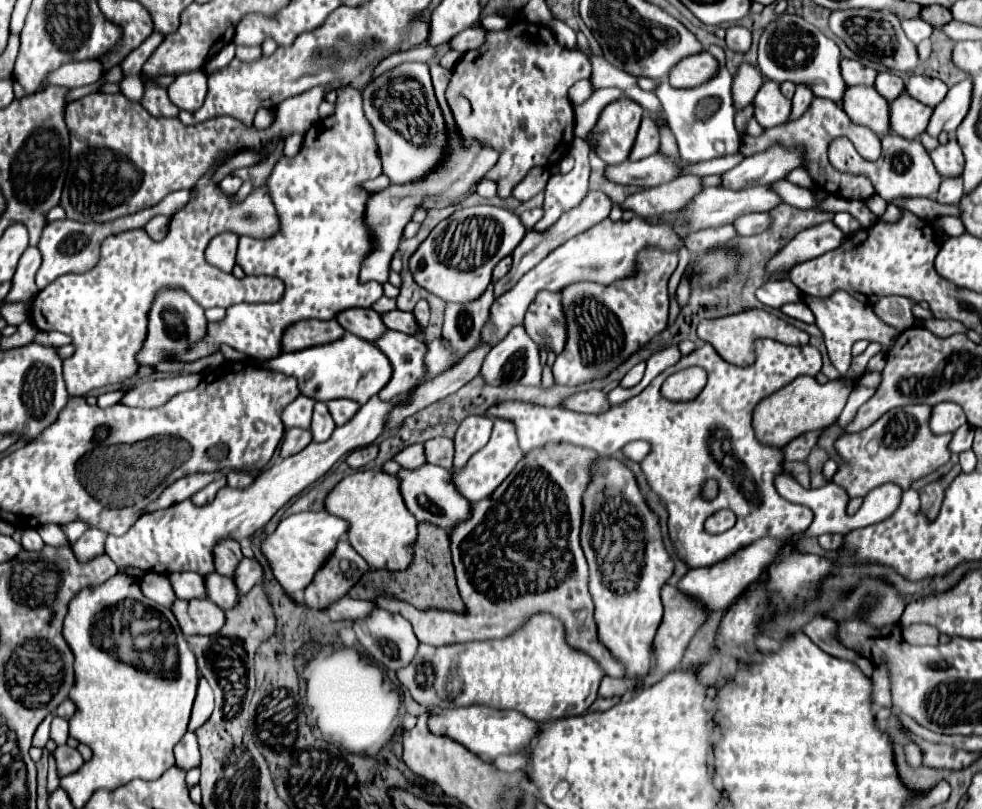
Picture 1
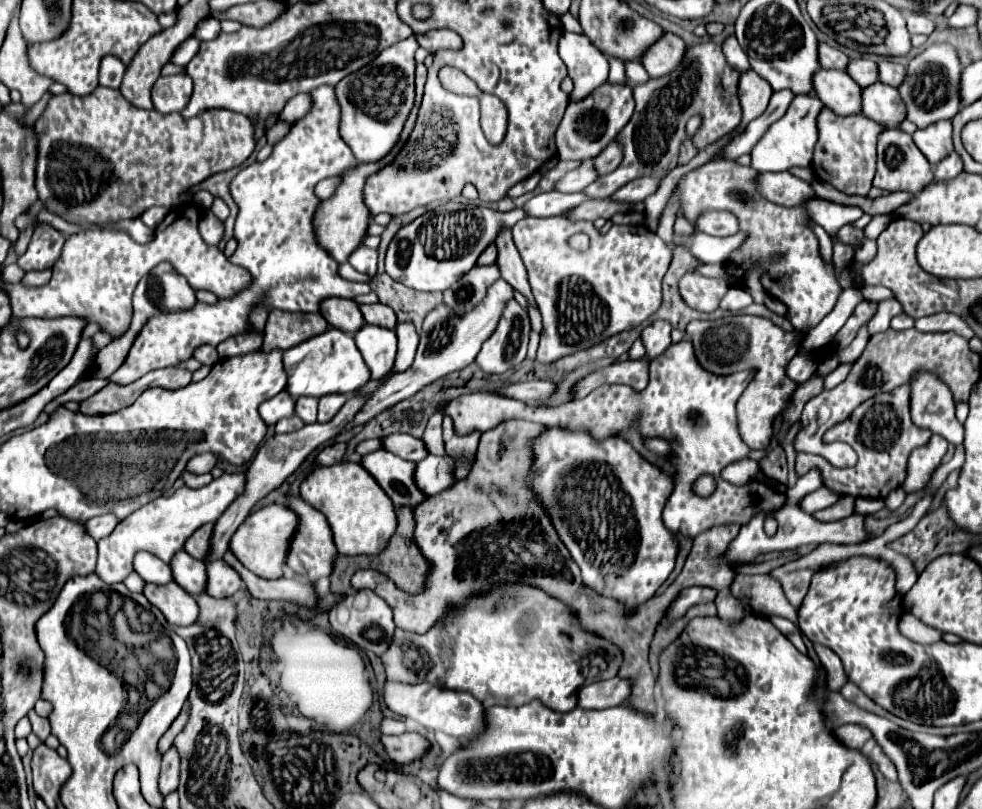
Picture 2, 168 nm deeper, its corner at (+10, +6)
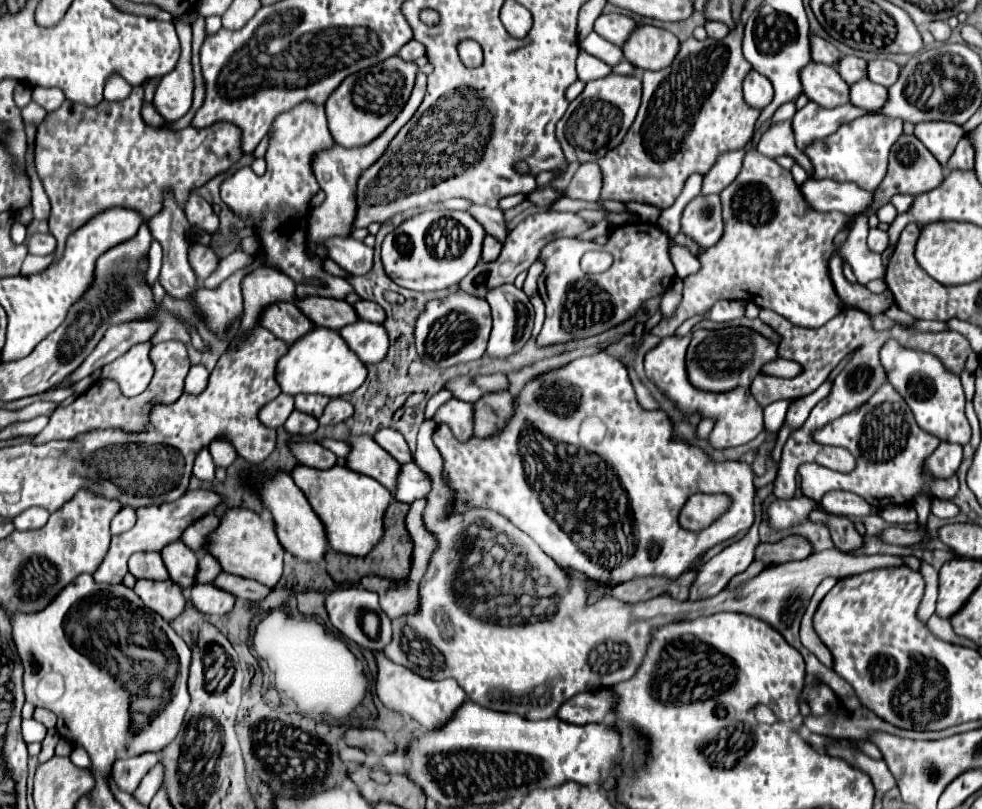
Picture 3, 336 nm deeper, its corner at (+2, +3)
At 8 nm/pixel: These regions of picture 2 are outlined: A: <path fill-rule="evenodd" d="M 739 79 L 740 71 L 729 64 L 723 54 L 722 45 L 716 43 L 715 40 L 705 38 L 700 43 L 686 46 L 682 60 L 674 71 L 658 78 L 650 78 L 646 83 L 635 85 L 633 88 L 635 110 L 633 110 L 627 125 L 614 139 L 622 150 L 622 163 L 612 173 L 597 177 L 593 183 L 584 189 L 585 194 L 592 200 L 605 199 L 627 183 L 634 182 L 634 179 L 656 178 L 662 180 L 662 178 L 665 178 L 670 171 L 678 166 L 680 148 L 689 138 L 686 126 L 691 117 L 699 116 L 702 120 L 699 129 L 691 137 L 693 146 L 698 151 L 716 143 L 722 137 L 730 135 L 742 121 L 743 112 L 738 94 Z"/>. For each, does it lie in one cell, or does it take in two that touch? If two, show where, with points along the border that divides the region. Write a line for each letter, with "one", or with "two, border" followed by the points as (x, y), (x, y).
A: one

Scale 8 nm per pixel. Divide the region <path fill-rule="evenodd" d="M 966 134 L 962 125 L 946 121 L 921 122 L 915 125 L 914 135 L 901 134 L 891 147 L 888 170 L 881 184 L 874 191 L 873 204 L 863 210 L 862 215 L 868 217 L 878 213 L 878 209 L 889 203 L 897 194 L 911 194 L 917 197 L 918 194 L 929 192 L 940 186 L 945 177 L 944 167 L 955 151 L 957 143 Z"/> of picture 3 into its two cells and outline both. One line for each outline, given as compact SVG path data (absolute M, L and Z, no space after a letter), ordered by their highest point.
M946 121L921 122L915 125L914 130L915 137L943 167L947 165L957 143L966 134L962 125Z
M901 134L897 142L893 143L888 156L888 170L883 181L874 191L873 204L862 215L868 217L871 214L878 213L878 209L889 203L891 198L897 194L911 194L917 197L918 194L929 192L940 186L945 177L945 169L939 161L932 157L931 152L923 146L915 135Z

